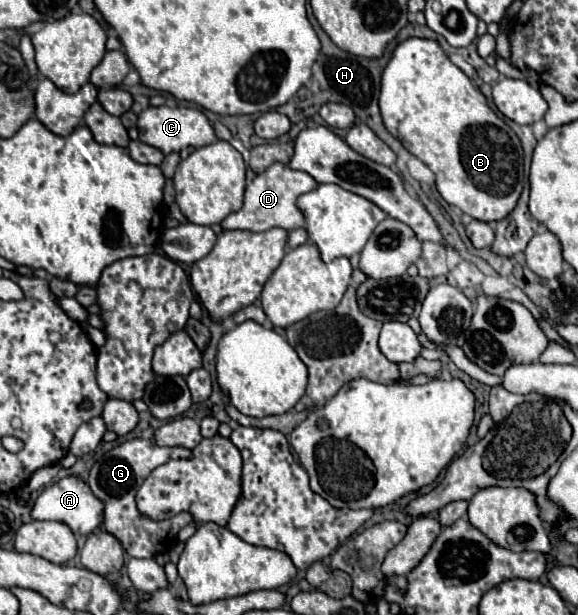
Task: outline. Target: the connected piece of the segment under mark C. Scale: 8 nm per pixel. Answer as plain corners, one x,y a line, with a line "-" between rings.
147,107
145,113
141,111
137,117
137,129
139,129
139,139
147,145
153,145
161,149
165,155
171,151
181,151
185,147
203,147
211,145
215,141
215,131
207,117
193,107

